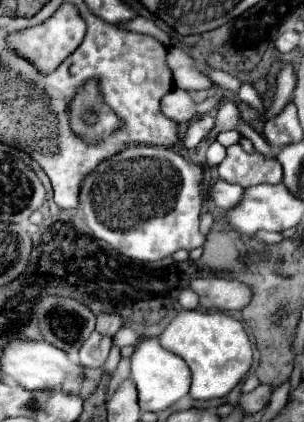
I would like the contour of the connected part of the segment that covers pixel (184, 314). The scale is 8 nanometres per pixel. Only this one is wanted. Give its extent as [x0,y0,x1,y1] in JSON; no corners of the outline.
[159,310,253,400]

